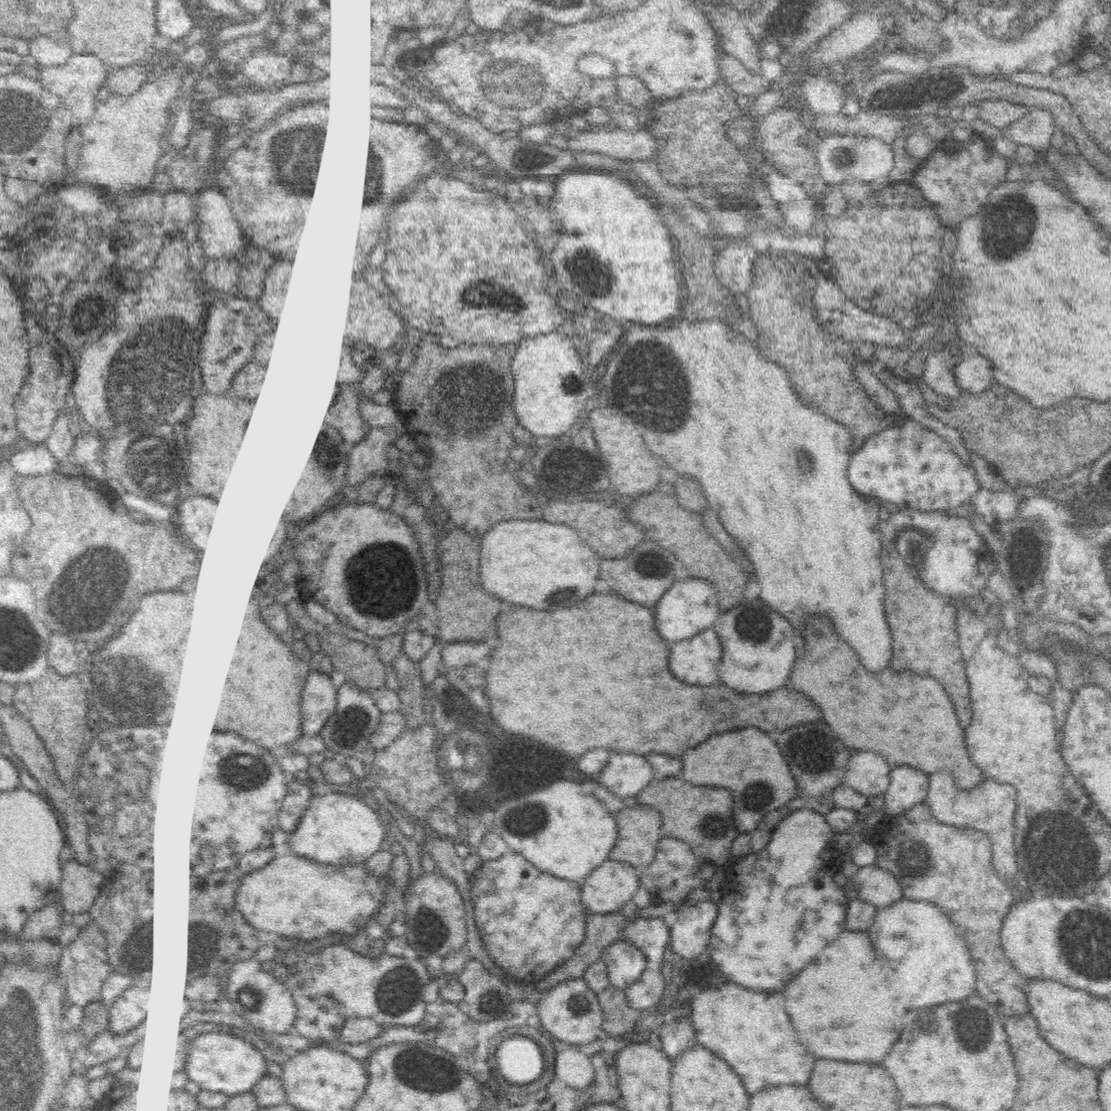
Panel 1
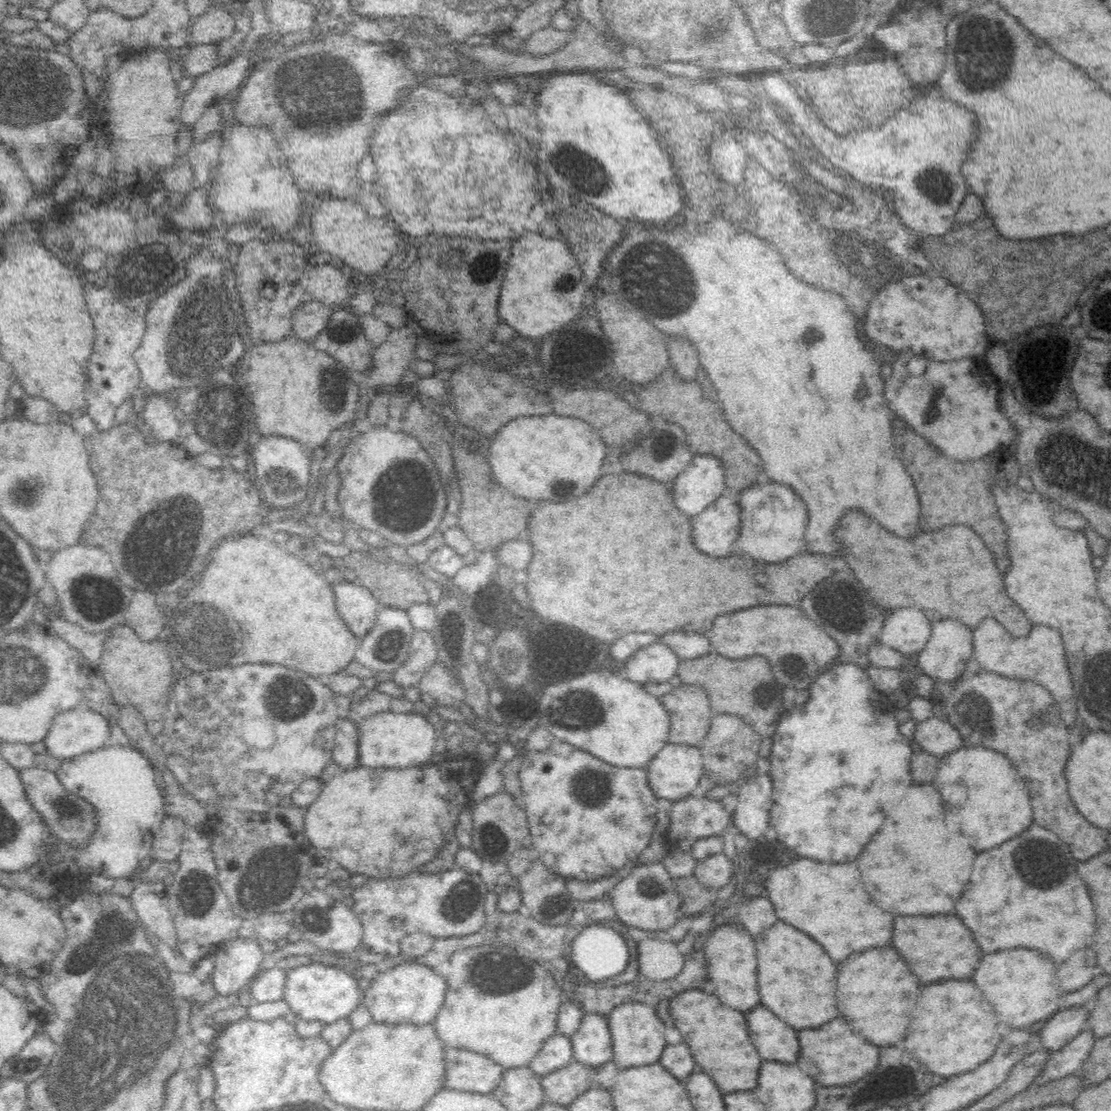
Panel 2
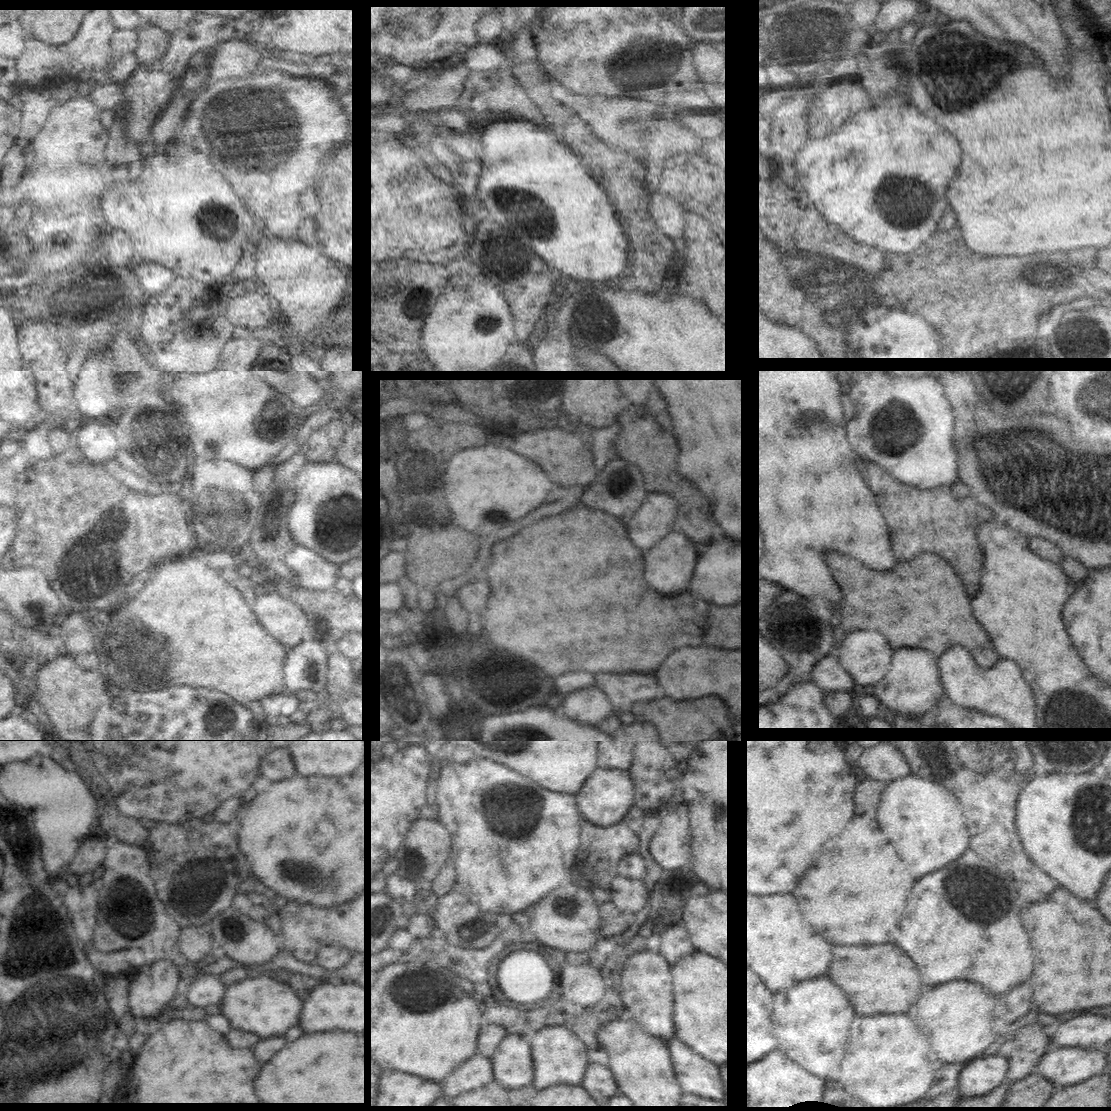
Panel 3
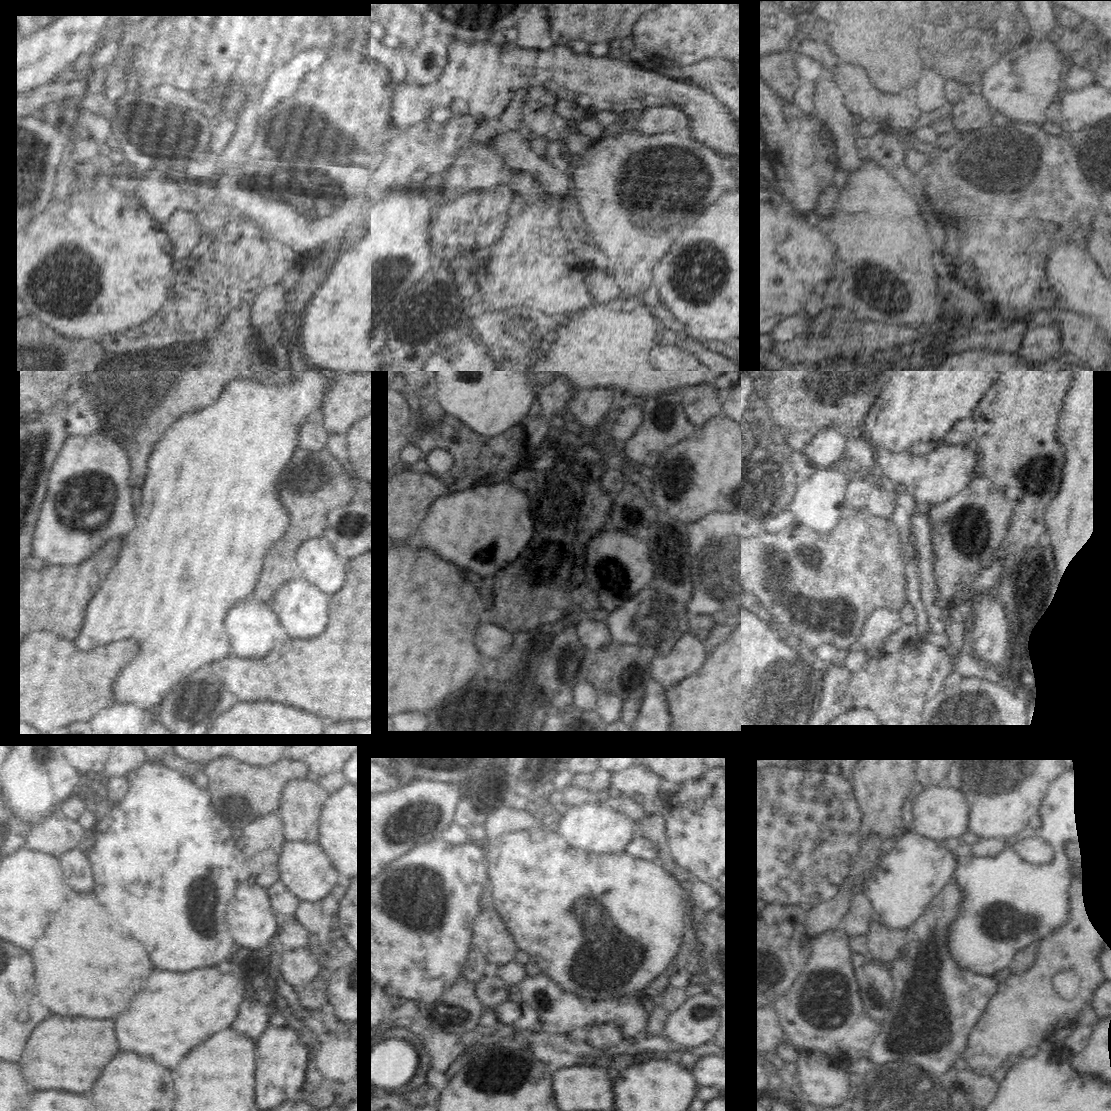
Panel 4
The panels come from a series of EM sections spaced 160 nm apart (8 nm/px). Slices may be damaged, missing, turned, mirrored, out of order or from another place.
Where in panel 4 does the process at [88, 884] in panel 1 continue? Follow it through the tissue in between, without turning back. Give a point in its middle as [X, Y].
[885, 944]

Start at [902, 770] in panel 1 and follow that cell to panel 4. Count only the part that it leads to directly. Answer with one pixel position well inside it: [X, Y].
[34, 778]

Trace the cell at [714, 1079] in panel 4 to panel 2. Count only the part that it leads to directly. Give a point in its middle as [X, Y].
[269, 987]

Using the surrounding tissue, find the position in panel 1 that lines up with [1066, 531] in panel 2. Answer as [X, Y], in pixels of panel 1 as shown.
[1040, 697]

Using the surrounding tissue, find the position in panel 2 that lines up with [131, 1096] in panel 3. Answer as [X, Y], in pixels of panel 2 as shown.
[210, 1084]

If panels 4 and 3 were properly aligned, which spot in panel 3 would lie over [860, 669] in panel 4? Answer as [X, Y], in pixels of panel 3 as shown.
[61, 628]

